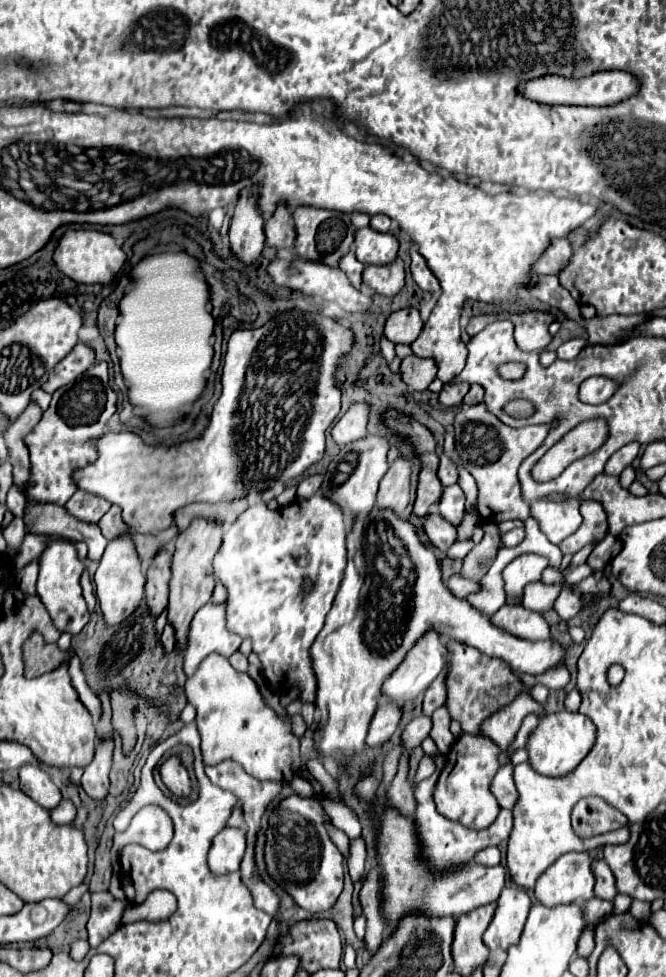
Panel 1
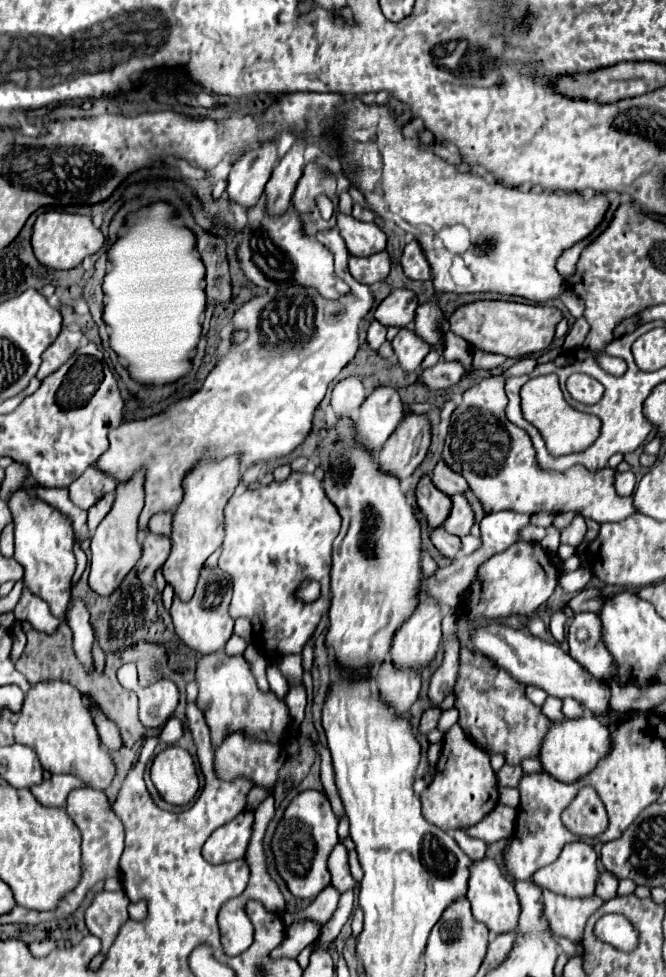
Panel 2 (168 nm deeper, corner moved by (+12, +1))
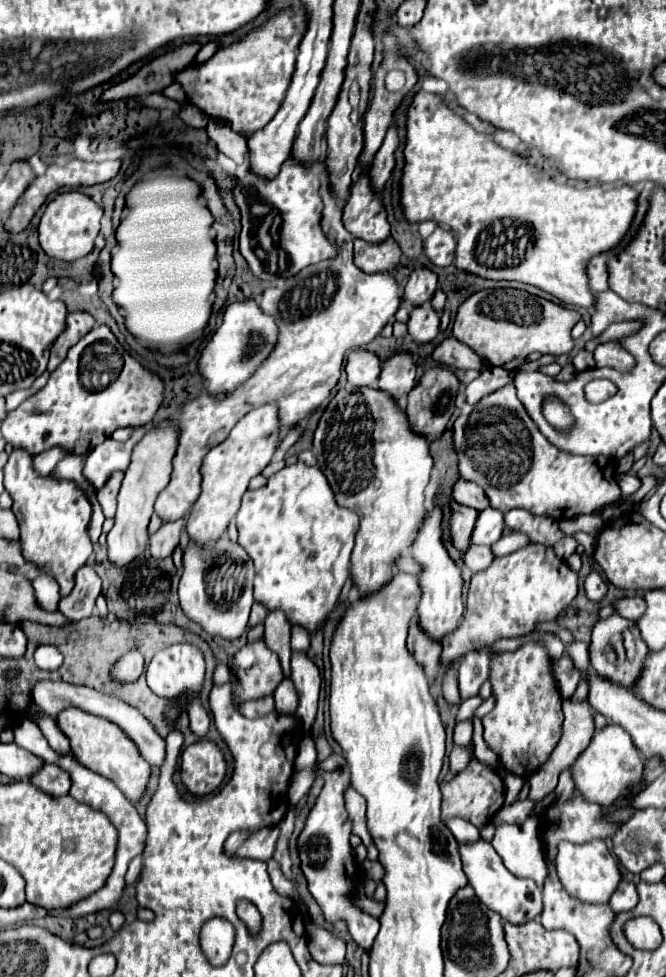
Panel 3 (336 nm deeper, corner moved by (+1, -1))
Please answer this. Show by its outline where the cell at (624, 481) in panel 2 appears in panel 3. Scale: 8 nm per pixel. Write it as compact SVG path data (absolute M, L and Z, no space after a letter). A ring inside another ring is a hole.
M627 472L627 474L619 474L617 476L617 484L621 486L621 494L623 496L631 496L631 494L635 494L639 490L641 480L637 476L633 476L633 474Z

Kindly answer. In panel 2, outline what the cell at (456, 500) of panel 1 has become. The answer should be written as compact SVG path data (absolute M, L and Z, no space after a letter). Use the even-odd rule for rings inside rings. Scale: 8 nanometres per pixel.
M462 494L450 496L450 500L452 500L452 512L448 514L448 520L444 520L444 528L454 536L466 536L474 524L474 514L470 510L470 504Z

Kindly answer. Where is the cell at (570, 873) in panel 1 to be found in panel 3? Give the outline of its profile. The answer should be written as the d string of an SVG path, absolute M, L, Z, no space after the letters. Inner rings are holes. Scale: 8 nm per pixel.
M599 838L591 840L591 842L583 842L583 844L561 842L555 864L557 864L557 874L559 874L565 890L583 902L607 904L611 894L617 890L617 886L621 882L621 870L619 870L619 862L617 862L615 854L611 854L607 844Z

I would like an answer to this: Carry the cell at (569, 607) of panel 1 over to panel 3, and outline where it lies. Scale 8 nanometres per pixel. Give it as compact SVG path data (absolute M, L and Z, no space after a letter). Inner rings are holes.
M633 596L633 598L615 600L613 606L617 608L617 614L621 614L623 618L629 618L629 620L641 618L641 616L643 616L643 610L647 608L645 602L643 602L643 596Z

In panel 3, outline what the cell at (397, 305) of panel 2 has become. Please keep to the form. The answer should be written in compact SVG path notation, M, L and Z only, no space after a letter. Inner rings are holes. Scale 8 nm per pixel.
M415 268L405 286L403 300L409 300L413 306L425 304L437 288L437 274L429 268Z

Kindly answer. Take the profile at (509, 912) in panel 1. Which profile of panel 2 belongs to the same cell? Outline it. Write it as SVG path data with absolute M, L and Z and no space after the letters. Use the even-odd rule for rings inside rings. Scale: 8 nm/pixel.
M484 858L484 860L476 860L470 868L470 882L468 882L468 894L466 898L472 904L472 914L478 922L482 922L486 928L490 928L492 934L500 934L500 932L512 932L518 924L518 914L520 914L520 904L518 904L518 896L514 890L512 880L504 874L504 870L496 864L496 860L492 858Z

